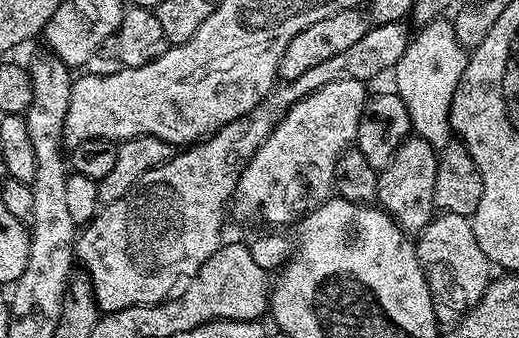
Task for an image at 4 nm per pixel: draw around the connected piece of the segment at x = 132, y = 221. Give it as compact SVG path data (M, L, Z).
M392 22L382 26L370 25L363 40L358 40L353 47L314 64L294 82L285 82L270 90L269 95L250 114L244 114L242 118L228 122L204 140L174 153L162 166L147 171L128 192L119 196L119 200L104 203L92 222L78 233L75 247L76 261L80 269L82 266L86 270L82 271L93 285L98 311L101 314L110 314L132 306L152 306L155 302L166 301L182 283L195 277L199 268L203 268L203 264L207 264L207 260L217 251L218 246L222 245L221 225L225 222L225 214L227 218L233 192L245 163L265 143L270 132L280 124L281 117L299 100L323 88L323 84L335 84L335 80L359 80L369 84L372 83L372 78L379 77L384 70L385 73L392 71L393 67L399 64L403 52L407 52L410 39L411 30L405 22Z

